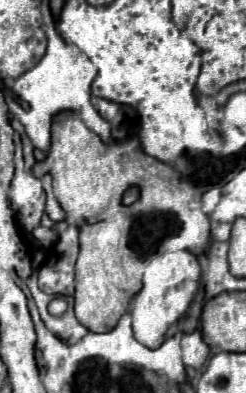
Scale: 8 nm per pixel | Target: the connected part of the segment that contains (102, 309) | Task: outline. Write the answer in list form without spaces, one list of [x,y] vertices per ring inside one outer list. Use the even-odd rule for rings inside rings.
[[[60,112],[52,118],[52,144],[50,150],[46,152],[46,158],[36,162],[32,170],[46,170],[46,174],[52,176],[52,188],[54,196],[60,202],[60,206],[66,210],[66,220],[80,224],[80,256],[76,262],[76,296],[74,296],[74,310],[76,318],[82,326],[86,326],[90,332],[108,332],[112,330],[120,316],[126,314],[128,304],[132,296],[142,288],[142,280],[136,272],[124,270],[122,264],[122,244],[126,240],[128,246],[128,234],[132,226],[132,218],[138,214],[148,214],[150,210],[154,212],[172,212],[178,214],[182,220],[182,234],[186,236],[186,250],[192,252],[194,256],[204,256],[208,252],[210,244],[210,220],[208,216],[200,210],[200,198],[194,194],[194,190],[182,190],[178,186],[178,178],[174,178],[174,170],[166,170],[160,160],[146,156],[140,140],[128,138],[122,142],[102,142],[98,134],[94,134],[80,118],[76,112]],[[126,186],[138,186],[140,188],[140,200],[134,202],[134,206],[122,206],[122,194]]]

